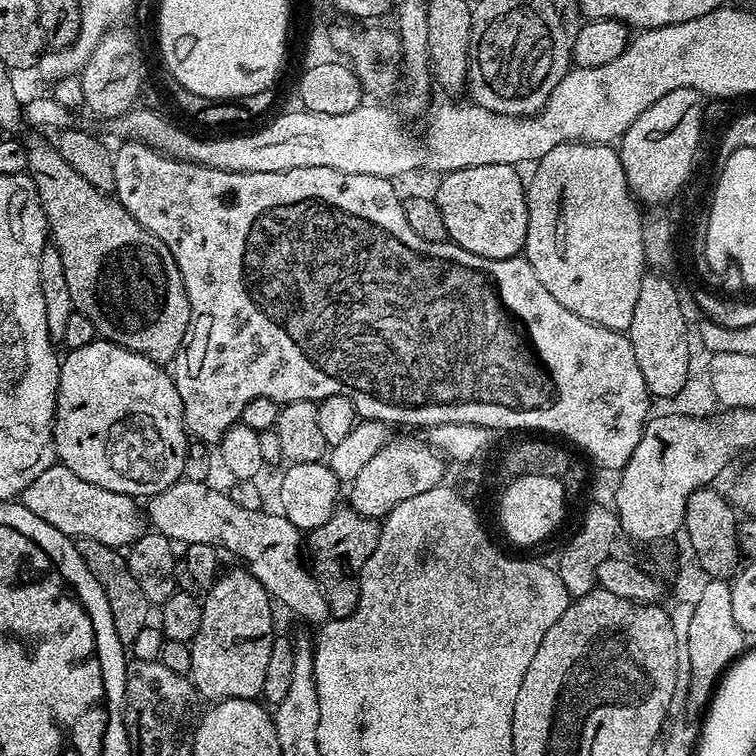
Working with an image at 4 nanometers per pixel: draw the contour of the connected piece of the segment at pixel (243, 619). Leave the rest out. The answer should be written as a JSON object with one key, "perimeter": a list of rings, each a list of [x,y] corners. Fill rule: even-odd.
{"perimeter":[[[236,567],[240,568],[217,575],[212,587],[207,589],[205,596],[208,597],[202,600],[202,626],[198,626],[198,634],[190,641],[190,679],[197,692],[208,702],[230,698],[257,699],[263,693],[266,682],[266,665],[274,639],[274,601],[247,567]]]}

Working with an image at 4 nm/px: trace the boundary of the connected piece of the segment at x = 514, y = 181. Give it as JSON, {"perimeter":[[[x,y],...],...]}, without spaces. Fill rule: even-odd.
{"perimeter":[[[483,164],[447,173],[434,199],[448,231],[448,240],[470,254],[505,260],[524,251],[528,225],[526,184],[511,164]]]}

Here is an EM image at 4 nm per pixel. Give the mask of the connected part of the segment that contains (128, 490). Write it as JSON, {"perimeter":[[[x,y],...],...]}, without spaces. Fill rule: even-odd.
{"perimeter":[[[99,338],[90,346],[71,349],[67,355],[60,361],[56,395],[54,431],[59,463],[94,486],[135,498],[151,498],[174,486],[184,474],[190,437],[184,427],[182,398],[178,398],[171,375],[150,358]]]}

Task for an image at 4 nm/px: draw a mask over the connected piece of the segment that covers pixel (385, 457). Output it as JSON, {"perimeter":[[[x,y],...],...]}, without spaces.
{"perimeter":[[[400,436],[392,438],[386,443],[370,462],[359,471],[358,476],[350,481],[349,490],[346,492],[346,500],[350,507],[358,514],[370,516],[373,518],[383,518],[388,515],[390,510],[394,510],[394,506],[398,506],[398,502],[406,502],[406,498],[414,498],[417,494],[426,494],[426,490],[434,490],[441,487],[445,483],[444,480],[444,464],[446,460],[441,453],[437,452],[431,444],[423,439],[415,440],[412,436]]]}

